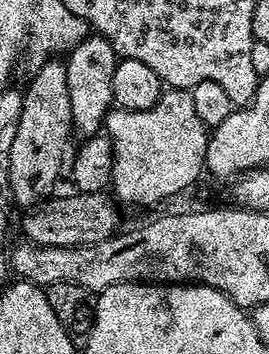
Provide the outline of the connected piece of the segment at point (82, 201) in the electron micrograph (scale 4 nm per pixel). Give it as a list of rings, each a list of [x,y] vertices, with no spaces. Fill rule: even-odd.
[[[72,192],[69,198],[49,197],[21,220],[23,237],[38,246],[89,246],[111,238],[121,229],[117,203],[107,193],[82,194]]]

